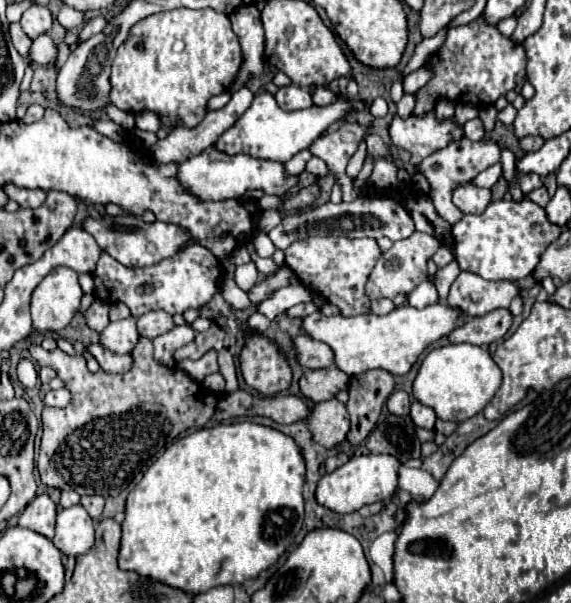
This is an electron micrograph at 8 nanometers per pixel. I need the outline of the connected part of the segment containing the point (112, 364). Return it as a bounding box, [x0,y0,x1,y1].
[89,344,131,374]

